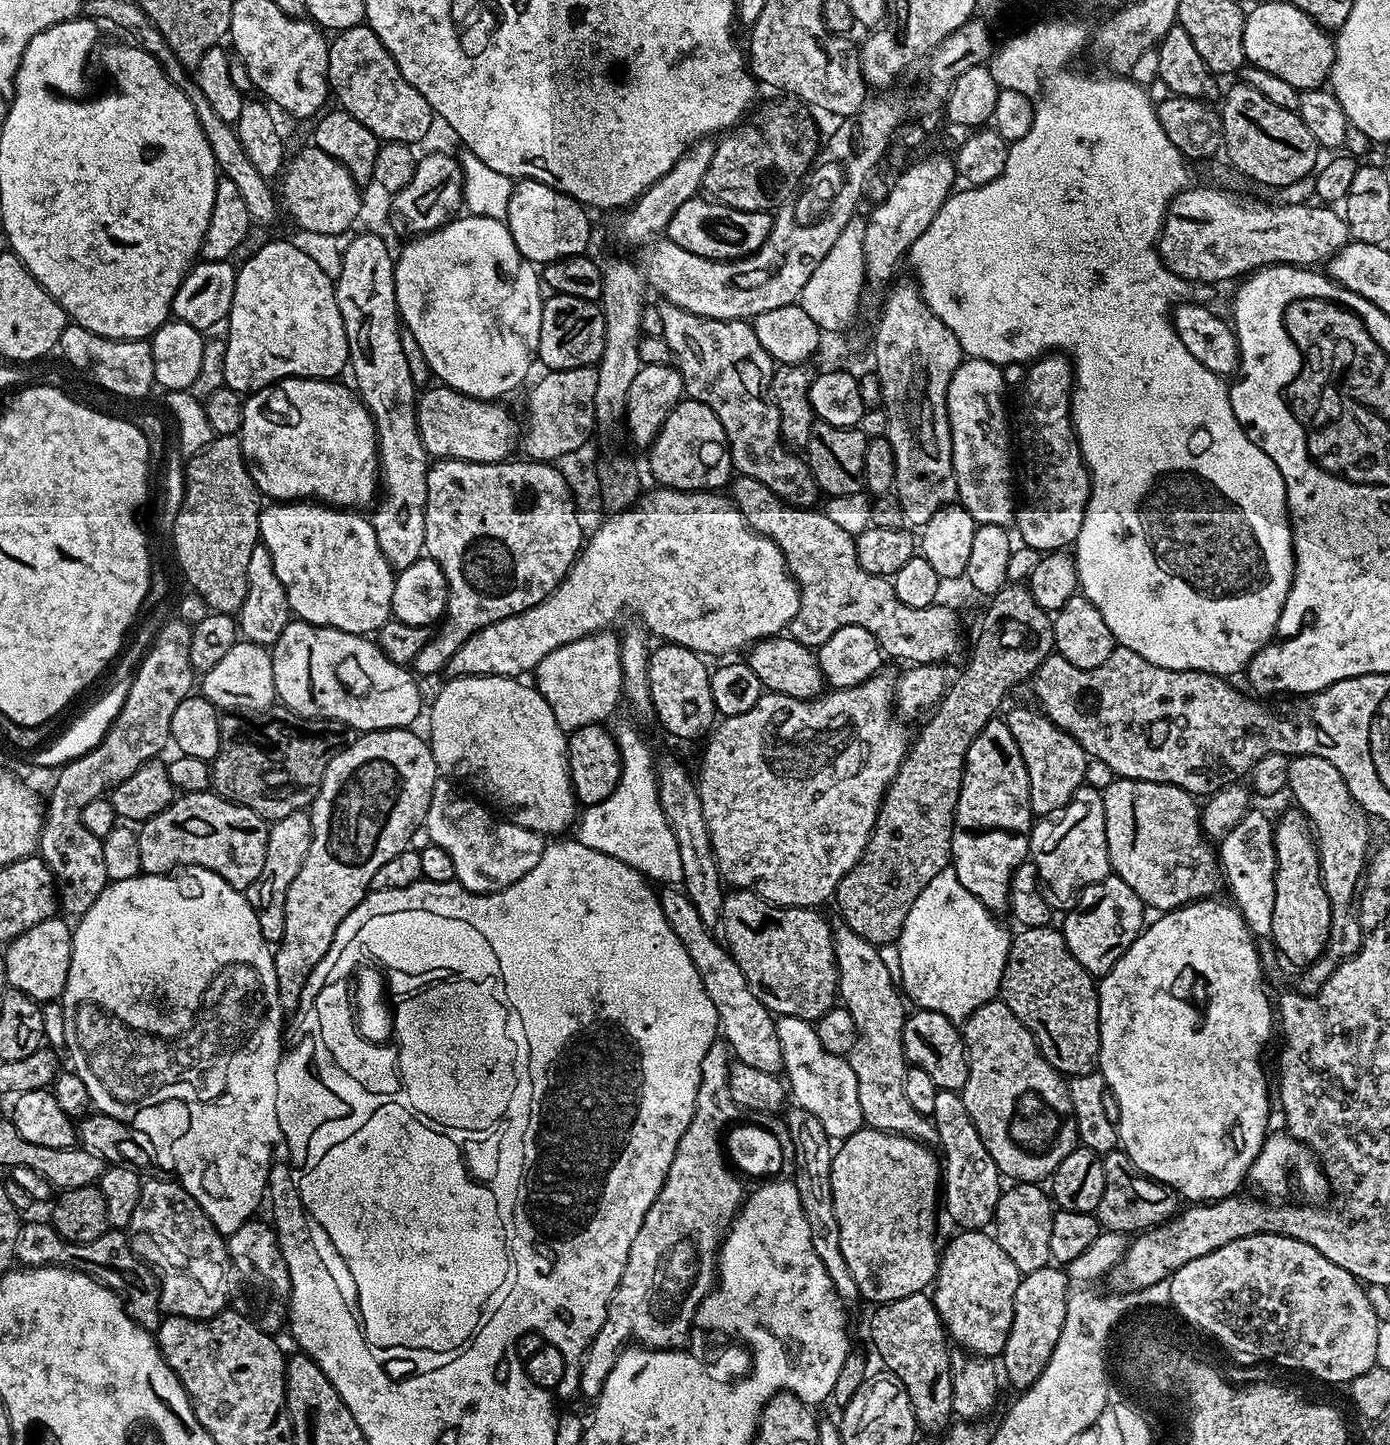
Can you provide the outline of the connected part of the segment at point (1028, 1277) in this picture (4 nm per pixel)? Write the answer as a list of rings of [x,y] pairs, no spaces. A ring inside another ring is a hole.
[[[1049,1266],[1021,1275],[1020,1285],[1014,1294],[1014,1318],[1002,1353],[1003,1375],[1016,1390],[1034,1386],[1042,1370],[1046,1370],[1050,1354],[1054,1354],[1054,1346],[1058,1346],[1058,1337],[1062,1335],[1062,1322],[1066,1322],[1069,1295],[1070,1281],[1063,1267]]]

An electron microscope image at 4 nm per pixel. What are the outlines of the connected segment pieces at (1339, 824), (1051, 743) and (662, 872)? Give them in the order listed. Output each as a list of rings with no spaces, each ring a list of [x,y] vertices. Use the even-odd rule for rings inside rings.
[[[1302,755],[1291,759],[1287,791],[1292,794],[1293,803],[1308,817],[1313,828],[1317,852],[1320,854],[1323,888],[1330,898],[1331,928],[1328,944],[1324,947],[1323,957],[1316,963],[1327,977],[1342,961],[1353,957],[1361,948],[1363,932],[1359,915],[1354,911],[1354,903],[1368,862],[1370,822],[1367,813],[1356,805],[1342,774],[1326,758],[1318,755]]]
[[[1032,708],[1010,709],[1006,723],[1010,734],[1014,734],[1014,742],[1018,742],[1018,750],[1026,766],[1032,815],[1043,818],[1061,811],[1072,801],[1074,793],[1085,783],[1084,775],[1090,757],[1069,732],[1050,722],[1050,718],[1043,712]]]
[[[620,724],[614,728],[614,735],[617,741],[623,742],[618,786],[610,798],[587,805],[579,813],[575,835],[590,846],[590,850],[598,850],[602,854],[610,854],[610,858],[618,858],[618,862],[626,862],[626,866],[638,870],[657,885],[679,885],[682,881],[682,854],[678,854],[672,823],[660,805],[660,791],[656,785],[657,757],[652,757],[651,750],[642,741],[636,740],[640,732],[634,725]]]

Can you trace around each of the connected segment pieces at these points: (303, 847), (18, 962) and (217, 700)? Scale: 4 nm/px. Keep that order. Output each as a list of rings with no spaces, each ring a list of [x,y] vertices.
[[[307,811],[286,814],[286,818],[271,821],[266,842],[266,862],[262,862],[262,874],[258,874],[258,878],[254,878],[254,882],[246,889],[248,901],[262,930],[262,938],[268,941],[269,945],[275,946],[280,943],[282,930],[286,926],[286,894],[298,870],[302,870],[302,862],[310,850],[311,841],[312,817]]]
[[[55,915],[49,920],[38,922],[38,926],[30,926],[30,930],[7,941],[5,948],[8,949],[4,952],[4,976],[8,979],[6,982],[8,988],[16,988],[37,1002],[59,1001],[66,986],[66,974],[70,970],[70,954],[72,953],[72,928],[67,919]]]
[[[241,639],[213,668],[203,673],[202,694],[218,710],[228,714],[264,714],[277,703],[271,651],[265,645]]]

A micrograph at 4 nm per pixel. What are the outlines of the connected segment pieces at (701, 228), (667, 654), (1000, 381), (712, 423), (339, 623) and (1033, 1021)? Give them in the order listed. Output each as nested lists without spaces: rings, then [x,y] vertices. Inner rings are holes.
[[[697,194],[691,200],[682,202],[682,206],[678,206],[674,218],[670,218],[666,229],[666,236],[667,239],[673,240],[678,246],[682,246],[702,258],[710,258],[711,260],[739,260],[745,256],[759,253],[763,249],[760,247],[763,246],[764,239],[772,232],[772,220],[768,216],[771,215],[767,211],[743,212],[737,208],[731,208],[711,198],[705,198],[703,195]]]
[[[664,642],[659,646],[661,648],[651,649],[648,658],[652,712],[660,719],[661,726],[680,740],[692,740],[700,735],[703,737],[718,716],[714,698],[710,694],[709,665],[704,665],[705,661],[697,653],[683,648],[681,644]]]
[[[971,358],[961,359],[946,390],[956,494],[977,525],[1011,525],[1018,507],[1018,499],[1012,493],[1014,448],[1008,445],[1008,412],[1004,409],[1004,395],[1006,389],[1000,365]]]
[[[683,399],[668,415],[660,433],[647,449],[648,468],[657,485],[677,488],[679,492],[710,492],[733,479],[734,469],[726,430],[718,422],[718,414],[697,400]]]
[[[272,502],[261,511],[259,543],[270,554],[270,562],[274,562],[274,574],[278,574],[278,582],[282,582],[282,586],[286,590],[288,606],[295,619],[304,620],[308,624],[317,624],[323,628],[333,628],[350,634],[358,634],[359,636],[379,633],[381,626],[388,623],[392,616],[392,595],[396,581],[395,575],[393,575],[394,569],[388,565],[382,550],[378,546],[378,538],[372,529],[371,519],[367,515],[360,515],[364,514],[356,510],[325,506],[319,502]]]
[[[1026,928],[1012,936],[998,996],[1030,1030],[1046,1062],[1071,1078],[1097,1071],[1100,1063],[1100,998],[1092,973],[1070,954],[1063,931],[1054,929]]]

